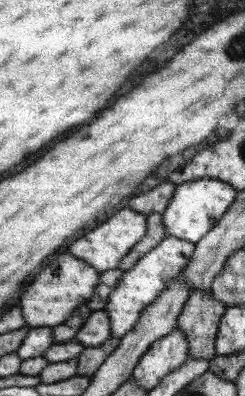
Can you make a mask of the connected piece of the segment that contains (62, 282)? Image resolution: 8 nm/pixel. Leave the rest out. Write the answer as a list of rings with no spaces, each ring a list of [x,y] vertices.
[[[58,255],[52,265],[44,267],[20,295],[20,309],[27,326],[54,327],[70,318],[74,308],[85,304],[98,284],[98,272],[72,255]]]

